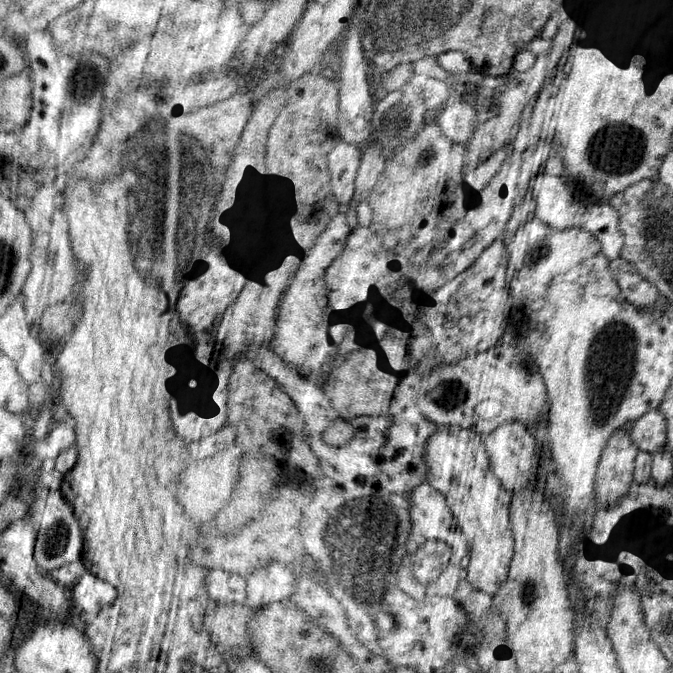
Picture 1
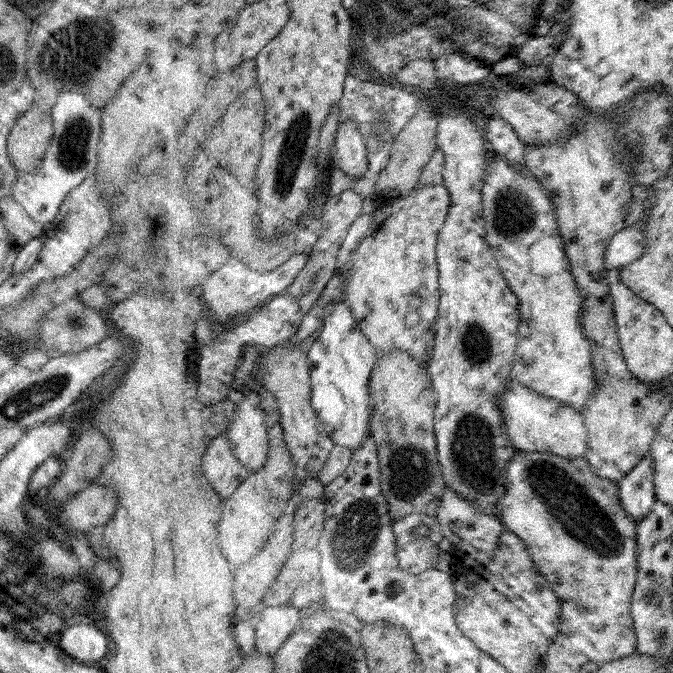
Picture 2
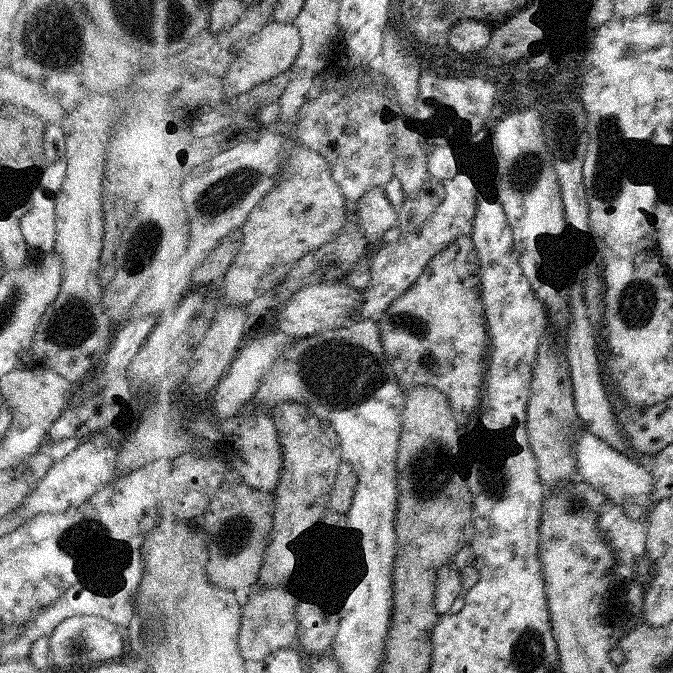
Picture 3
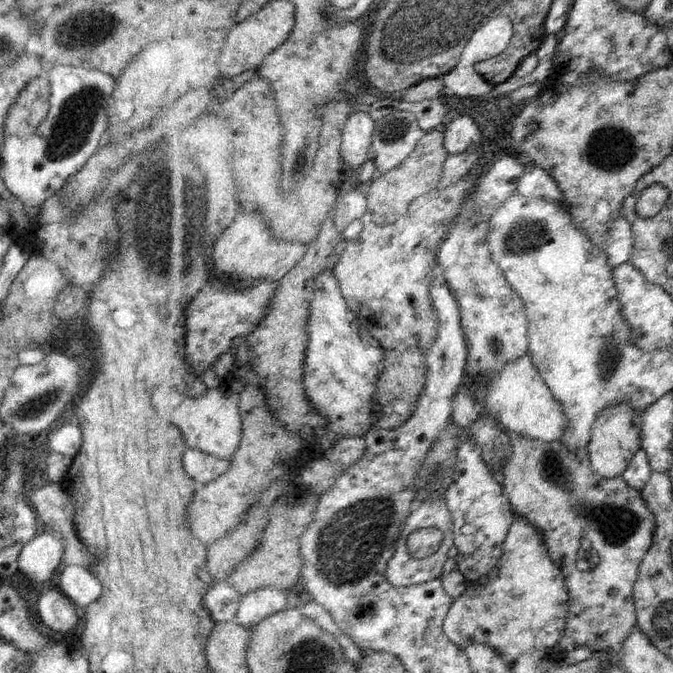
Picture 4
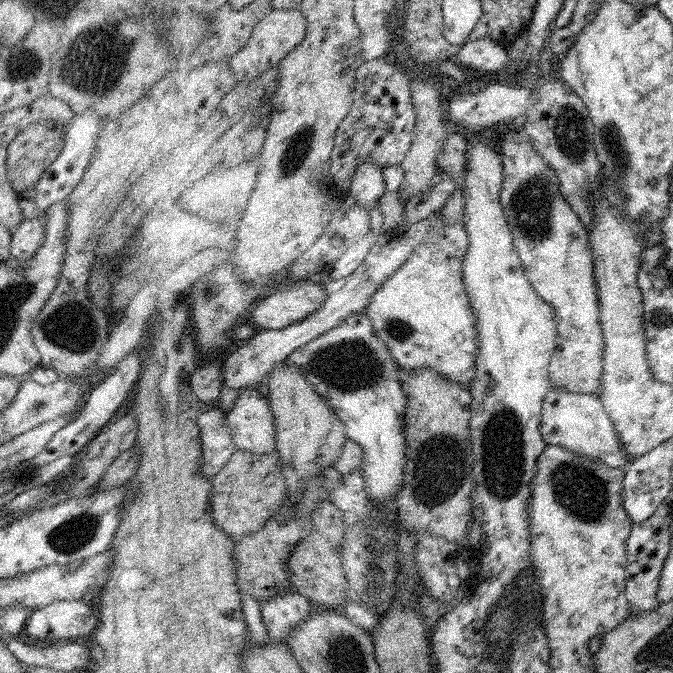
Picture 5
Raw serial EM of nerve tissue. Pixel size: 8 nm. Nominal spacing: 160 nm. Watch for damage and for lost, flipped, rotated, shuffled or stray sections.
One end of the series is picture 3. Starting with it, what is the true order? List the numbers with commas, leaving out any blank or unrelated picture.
3, 5, 2, 4, 1

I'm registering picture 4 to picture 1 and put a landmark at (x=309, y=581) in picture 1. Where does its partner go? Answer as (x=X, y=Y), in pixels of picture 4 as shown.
(x=296, y=586)

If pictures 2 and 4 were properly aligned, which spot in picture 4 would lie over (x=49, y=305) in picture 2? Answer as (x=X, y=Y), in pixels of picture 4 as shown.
(x=42, y=299)

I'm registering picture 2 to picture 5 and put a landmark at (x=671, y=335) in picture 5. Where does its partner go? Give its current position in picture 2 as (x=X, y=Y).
(x=644, y=334)

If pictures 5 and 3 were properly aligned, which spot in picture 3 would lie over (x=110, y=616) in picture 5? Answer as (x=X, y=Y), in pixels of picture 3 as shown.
(x=130, y=637)

